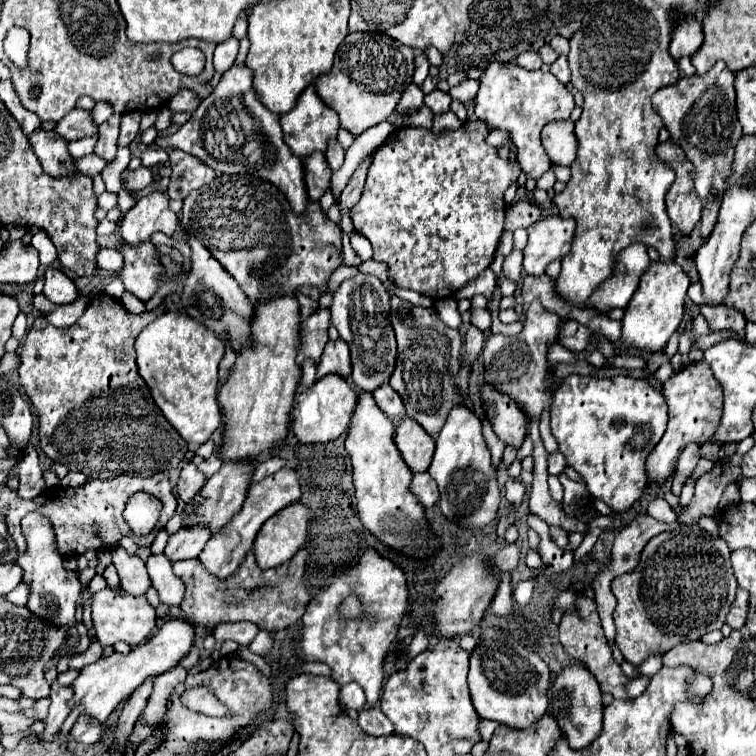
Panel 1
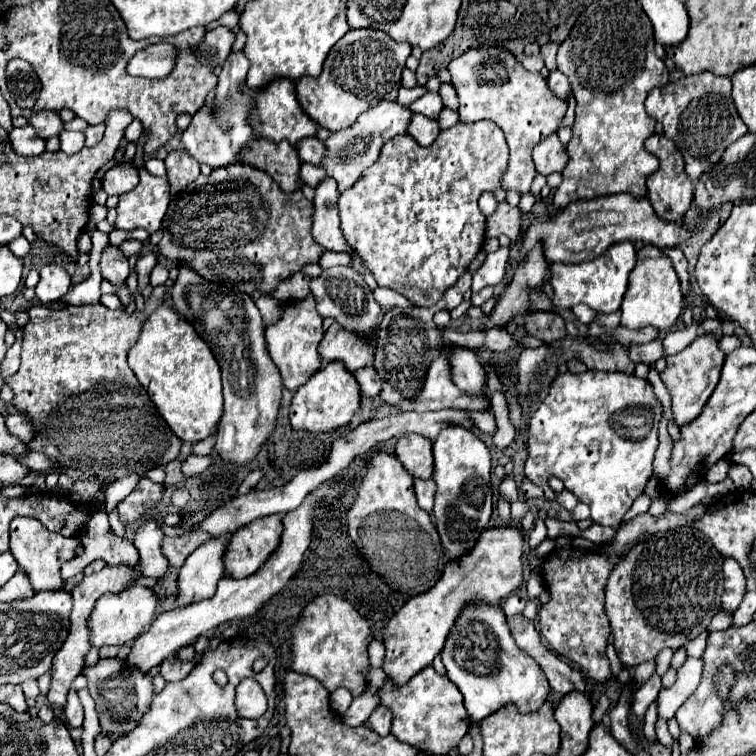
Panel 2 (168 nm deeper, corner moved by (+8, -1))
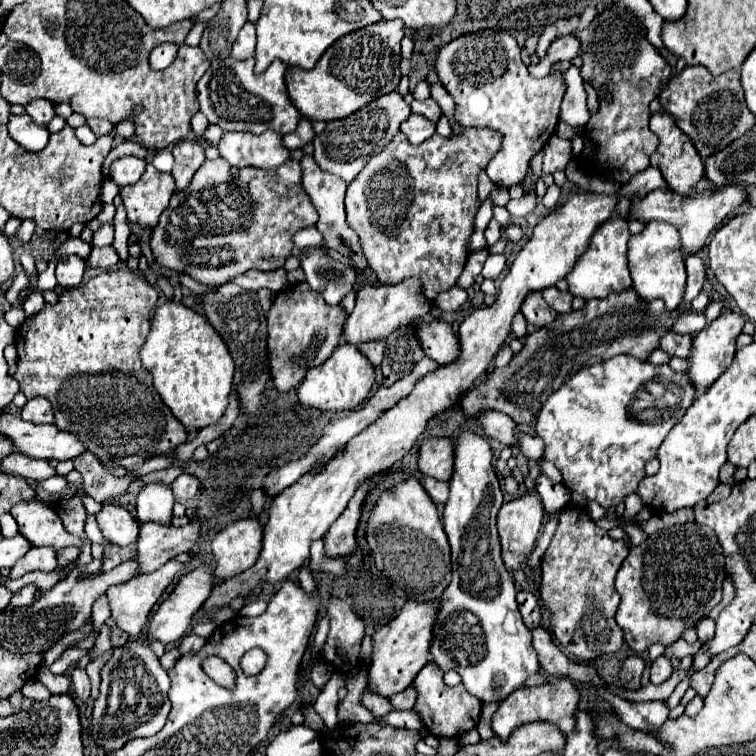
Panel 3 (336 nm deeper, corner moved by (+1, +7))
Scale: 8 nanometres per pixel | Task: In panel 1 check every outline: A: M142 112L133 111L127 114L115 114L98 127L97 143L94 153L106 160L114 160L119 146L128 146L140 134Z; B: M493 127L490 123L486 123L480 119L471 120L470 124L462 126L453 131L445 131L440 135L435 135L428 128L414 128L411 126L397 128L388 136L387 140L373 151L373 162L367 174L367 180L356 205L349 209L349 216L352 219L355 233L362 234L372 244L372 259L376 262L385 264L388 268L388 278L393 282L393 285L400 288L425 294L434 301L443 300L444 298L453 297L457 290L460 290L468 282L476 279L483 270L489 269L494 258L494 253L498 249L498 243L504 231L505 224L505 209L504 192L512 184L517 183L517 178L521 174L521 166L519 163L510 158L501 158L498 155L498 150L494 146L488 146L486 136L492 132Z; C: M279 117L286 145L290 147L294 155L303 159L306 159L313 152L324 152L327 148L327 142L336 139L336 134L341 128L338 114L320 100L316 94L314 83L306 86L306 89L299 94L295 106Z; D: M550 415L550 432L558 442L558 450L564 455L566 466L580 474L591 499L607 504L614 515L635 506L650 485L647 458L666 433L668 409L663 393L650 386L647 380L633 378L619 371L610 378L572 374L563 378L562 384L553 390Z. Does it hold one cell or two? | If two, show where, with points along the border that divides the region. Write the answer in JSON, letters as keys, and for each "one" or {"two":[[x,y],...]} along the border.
{"A":{"two":[[122,115],[116,141],[118,146]]},"B":"one","C":"one","D":"one"}

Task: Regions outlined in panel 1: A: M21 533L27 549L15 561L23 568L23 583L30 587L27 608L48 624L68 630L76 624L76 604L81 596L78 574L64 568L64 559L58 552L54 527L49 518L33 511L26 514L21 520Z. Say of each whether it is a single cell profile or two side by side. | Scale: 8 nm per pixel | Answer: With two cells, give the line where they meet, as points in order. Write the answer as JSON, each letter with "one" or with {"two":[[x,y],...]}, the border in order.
{"A":"one"}

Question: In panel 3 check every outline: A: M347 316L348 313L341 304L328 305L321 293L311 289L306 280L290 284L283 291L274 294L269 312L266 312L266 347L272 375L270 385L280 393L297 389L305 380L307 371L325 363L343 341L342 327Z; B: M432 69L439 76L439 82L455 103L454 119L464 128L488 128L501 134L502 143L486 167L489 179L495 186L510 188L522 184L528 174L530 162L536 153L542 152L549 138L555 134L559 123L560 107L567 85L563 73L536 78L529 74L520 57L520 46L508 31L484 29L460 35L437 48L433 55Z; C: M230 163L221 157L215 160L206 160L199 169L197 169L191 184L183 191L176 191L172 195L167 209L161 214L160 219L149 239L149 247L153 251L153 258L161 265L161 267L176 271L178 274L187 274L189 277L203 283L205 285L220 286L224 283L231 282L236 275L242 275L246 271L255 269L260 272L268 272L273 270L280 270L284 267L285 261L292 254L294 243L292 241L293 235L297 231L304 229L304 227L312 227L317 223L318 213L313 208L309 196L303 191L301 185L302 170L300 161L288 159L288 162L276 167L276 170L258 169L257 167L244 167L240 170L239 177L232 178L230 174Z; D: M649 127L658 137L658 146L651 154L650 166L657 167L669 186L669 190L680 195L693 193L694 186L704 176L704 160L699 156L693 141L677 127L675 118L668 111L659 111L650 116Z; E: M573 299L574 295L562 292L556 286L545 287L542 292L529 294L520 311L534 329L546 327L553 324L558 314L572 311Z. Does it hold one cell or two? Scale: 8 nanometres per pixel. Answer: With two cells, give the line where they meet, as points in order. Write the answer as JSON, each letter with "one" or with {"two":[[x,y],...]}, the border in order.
{"A":"one","B":"one","C":"one","D":"one","E":{"two":[[541,292],[542,298],[557,314]]}}

